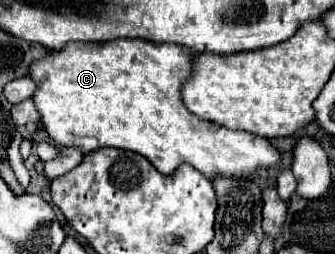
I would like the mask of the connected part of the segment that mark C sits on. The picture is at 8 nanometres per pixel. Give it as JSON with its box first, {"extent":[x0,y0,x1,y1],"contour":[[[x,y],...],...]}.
{"extent":[30,39,280,179],"contour":[[[118,39],[112,43],[70,43],[66,49],[32,63],[30,77],[36,81],[34,101],[42,115],[42,125],[62,147],[76,147],[82,153],[90,153],[100,147],[128,149],[148,157],[148,161],[162,175],[174,175],[174,171],[186,163],[208,179],[252,179],[252,175],[260,169],[280,165],[280,153],[268,139],[244,131],[230,131],[218,123],[198,119],[184,107],[182,87],[190,77],[190,63],[192,53],[174,43],[148,43],[140,39]]]}

